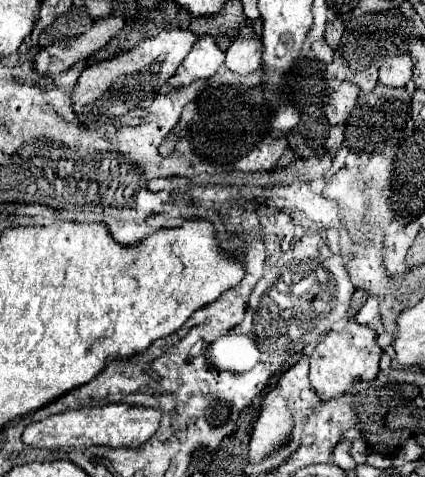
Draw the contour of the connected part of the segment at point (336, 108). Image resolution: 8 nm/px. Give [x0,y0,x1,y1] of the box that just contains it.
[325,81,359,125]

